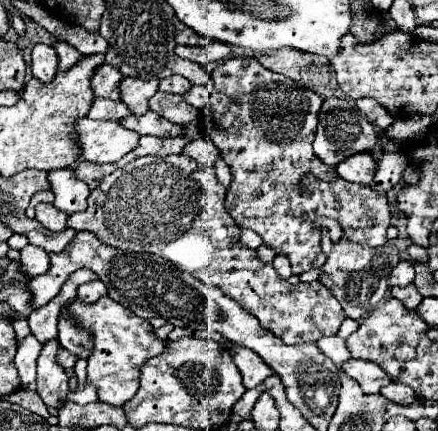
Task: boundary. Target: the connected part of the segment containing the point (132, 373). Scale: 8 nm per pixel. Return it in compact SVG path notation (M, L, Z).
M103 296L95 304L81 304L79 300L73 300L67 314L73 316L79 326L93 330L95 348L87 360L87 382L97 384L101 402L123 406L139 390L139 366L161 354L165 350L165 342L155 336L153 326L147 320L135 316L109 296Z

